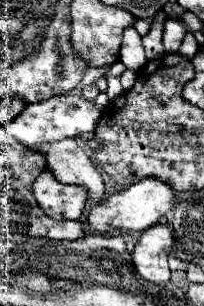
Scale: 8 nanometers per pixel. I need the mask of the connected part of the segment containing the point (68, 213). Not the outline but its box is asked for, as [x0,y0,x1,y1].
[34,169,84,221]

